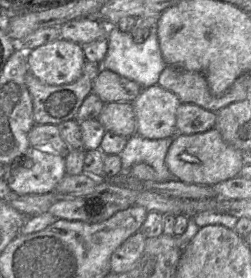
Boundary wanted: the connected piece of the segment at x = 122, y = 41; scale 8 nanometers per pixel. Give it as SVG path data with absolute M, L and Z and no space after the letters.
M107 25L107 27L108 48L101 68L133 80L143 89L157 84L161 72L167 66L159 47L157 25L150 28L150 34L143 43L135 43L129 32L122 32L116 25Z

